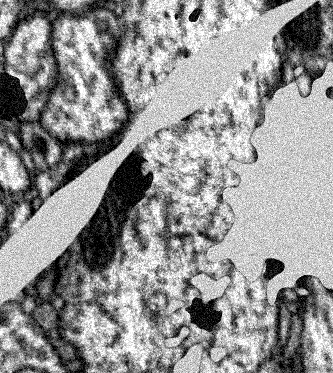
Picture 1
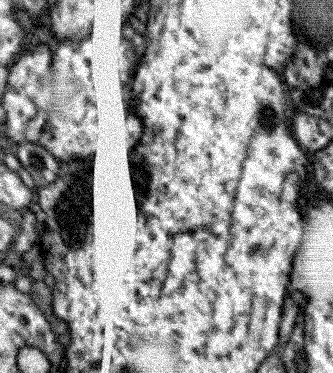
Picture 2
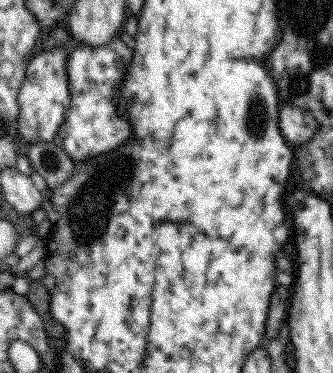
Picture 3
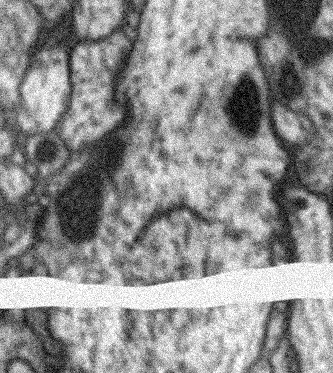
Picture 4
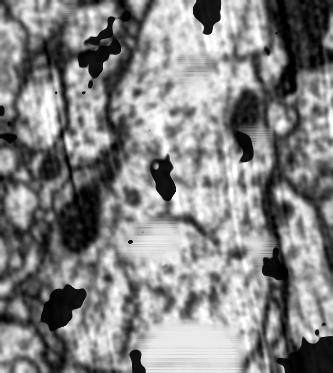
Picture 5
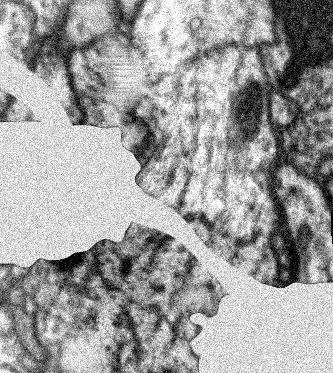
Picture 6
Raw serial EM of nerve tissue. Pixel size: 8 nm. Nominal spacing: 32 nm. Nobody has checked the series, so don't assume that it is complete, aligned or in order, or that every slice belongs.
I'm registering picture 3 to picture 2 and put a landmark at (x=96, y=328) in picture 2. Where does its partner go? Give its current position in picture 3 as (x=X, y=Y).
(x=100, y=340)

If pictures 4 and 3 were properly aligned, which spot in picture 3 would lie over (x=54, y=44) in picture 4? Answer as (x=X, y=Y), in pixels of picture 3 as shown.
(x=49, y=53)

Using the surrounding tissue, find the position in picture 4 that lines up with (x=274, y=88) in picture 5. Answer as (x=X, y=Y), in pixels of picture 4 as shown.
(x=276, y=82)

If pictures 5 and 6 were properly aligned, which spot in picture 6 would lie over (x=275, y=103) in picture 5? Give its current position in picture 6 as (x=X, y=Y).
(x=279, y=96)

